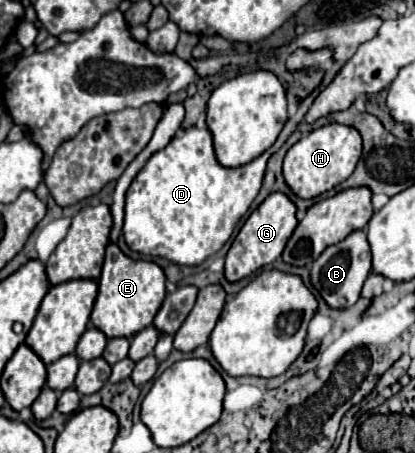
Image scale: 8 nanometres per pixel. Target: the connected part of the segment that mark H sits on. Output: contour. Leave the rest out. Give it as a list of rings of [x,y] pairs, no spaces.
[[[325,125],[297,141],[285,155],[283,177],[287,187],[301,199],[313,199],[345,181],[361,157],[361,135],[347,125]]]

